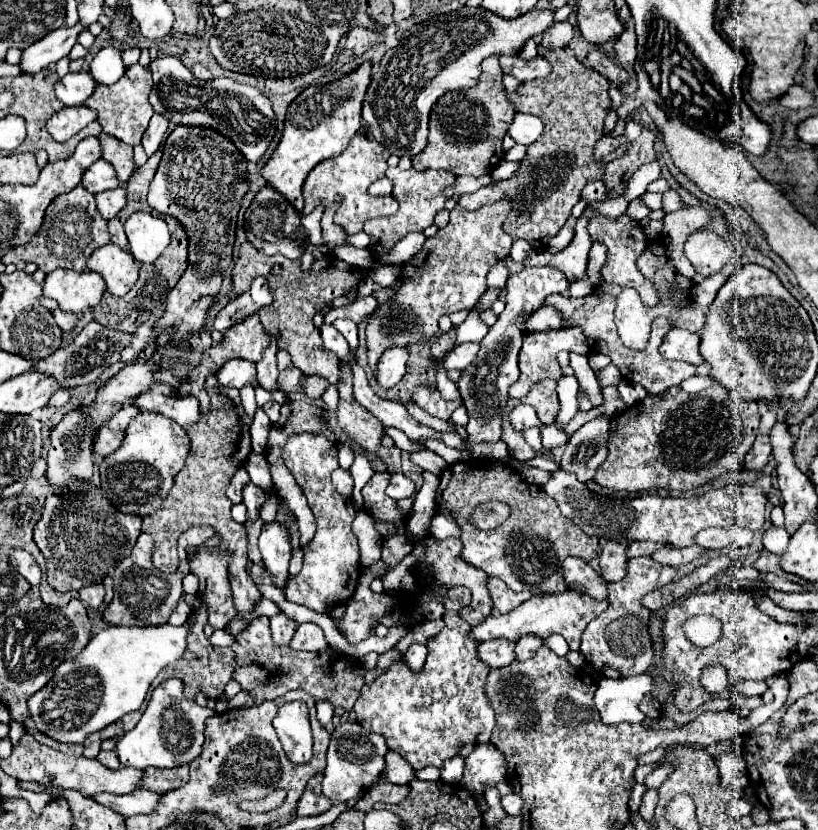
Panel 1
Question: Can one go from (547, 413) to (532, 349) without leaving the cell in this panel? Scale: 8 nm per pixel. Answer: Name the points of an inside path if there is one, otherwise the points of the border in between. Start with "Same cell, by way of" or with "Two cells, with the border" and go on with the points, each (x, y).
Two cells, with the border (521, 402), (522, 399), (525, 399), (525, 396), (529, 394), (531, 388), (533, 388), (533, 386), (537, 384), (537, 382), (546, 379), (557, 381)

